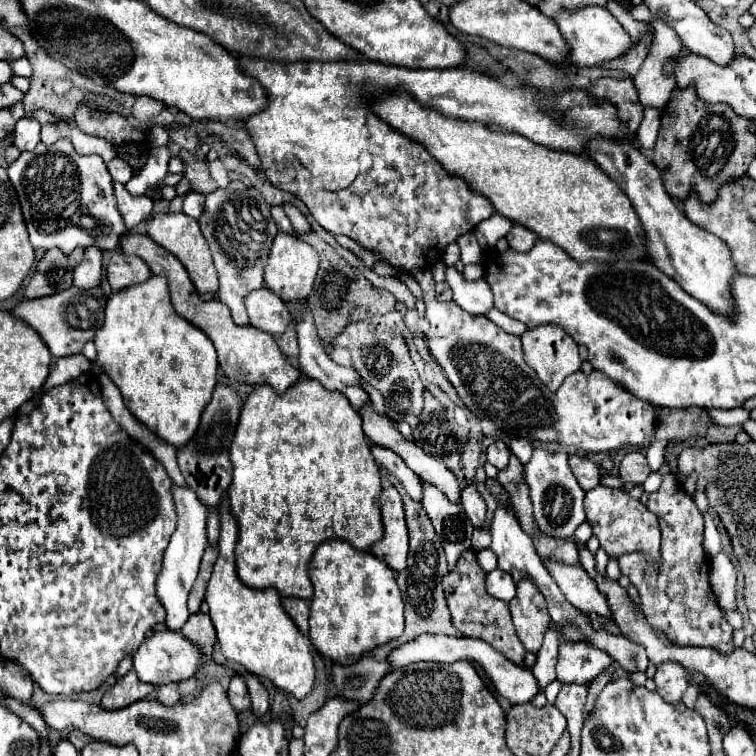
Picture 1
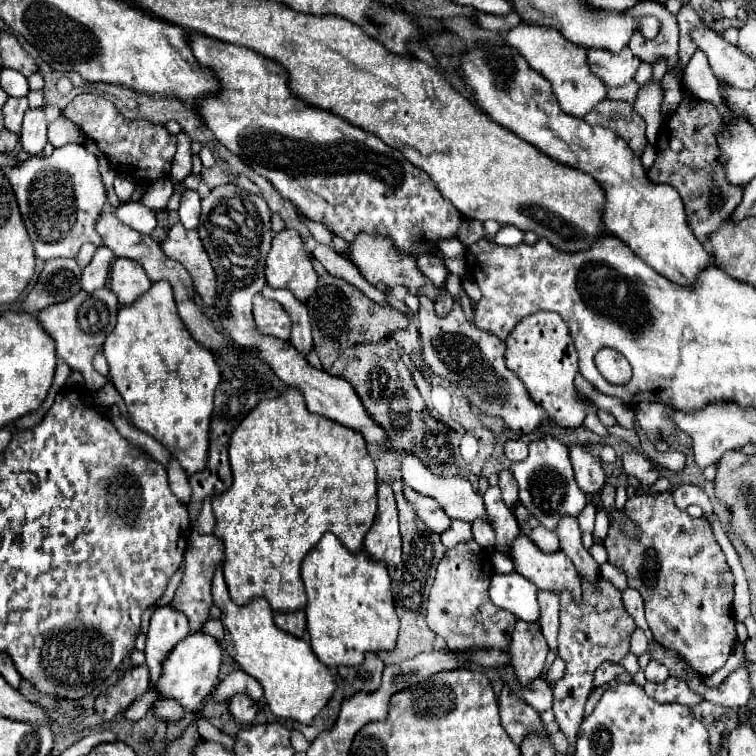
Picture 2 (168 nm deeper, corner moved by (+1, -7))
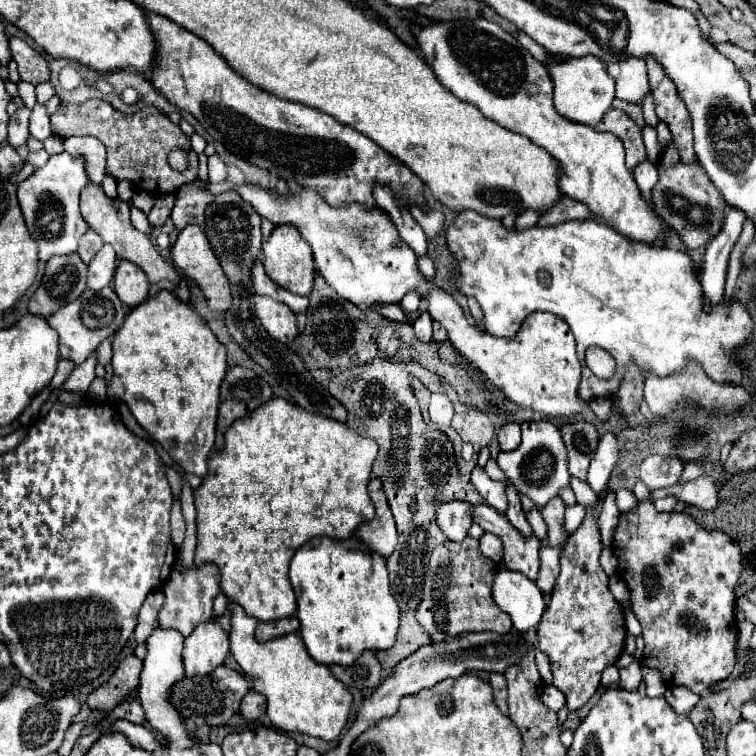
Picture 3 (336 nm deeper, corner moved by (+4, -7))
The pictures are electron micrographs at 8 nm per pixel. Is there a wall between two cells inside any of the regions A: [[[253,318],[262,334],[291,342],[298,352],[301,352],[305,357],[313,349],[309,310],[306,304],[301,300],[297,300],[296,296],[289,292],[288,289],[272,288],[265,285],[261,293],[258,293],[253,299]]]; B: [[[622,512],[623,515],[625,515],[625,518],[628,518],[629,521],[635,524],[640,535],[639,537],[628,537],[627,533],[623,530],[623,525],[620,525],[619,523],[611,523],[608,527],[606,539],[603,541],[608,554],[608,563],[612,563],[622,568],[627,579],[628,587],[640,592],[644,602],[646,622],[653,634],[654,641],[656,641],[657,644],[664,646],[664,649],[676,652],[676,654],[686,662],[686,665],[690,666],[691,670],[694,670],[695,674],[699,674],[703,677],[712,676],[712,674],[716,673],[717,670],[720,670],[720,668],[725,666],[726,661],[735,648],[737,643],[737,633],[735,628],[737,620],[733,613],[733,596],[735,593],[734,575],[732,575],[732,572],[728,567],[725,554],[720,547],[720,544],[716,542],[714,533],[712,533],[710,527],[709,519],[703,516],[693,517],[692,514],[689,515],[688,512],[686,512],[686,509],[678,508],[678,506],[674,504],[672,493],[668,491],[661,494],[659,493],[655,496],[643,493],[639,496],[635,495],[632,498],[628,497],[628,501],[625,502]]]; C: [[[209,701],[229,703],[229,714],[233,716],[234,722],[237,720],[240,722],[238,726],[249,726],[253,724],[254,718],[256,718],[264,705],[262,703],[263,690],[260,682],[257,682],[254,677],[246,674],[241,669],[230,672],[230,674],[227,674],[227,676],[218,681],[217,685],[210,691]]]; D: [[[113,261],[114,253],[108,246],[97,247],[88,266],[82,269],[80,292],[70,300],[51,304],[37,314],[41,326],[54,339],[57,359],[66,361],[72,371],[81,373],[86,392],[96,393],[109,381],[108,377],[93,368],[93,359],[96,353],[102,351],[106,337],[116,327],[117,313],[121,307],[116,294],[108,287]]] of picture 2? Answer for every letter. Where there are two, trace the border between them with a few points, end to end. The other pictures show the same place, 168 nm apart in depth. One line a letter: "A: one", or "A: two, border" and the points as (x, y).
A: two, border (261, 294), (275, 300), (289, 315), (291, 319), (289, 340)
B: one
C: two, border (229, 702), (236, 693), (247, 694), (254, 700), (261, 702)
D: two, border (107, 286), (100, 287), (91, 292), (81, 289)

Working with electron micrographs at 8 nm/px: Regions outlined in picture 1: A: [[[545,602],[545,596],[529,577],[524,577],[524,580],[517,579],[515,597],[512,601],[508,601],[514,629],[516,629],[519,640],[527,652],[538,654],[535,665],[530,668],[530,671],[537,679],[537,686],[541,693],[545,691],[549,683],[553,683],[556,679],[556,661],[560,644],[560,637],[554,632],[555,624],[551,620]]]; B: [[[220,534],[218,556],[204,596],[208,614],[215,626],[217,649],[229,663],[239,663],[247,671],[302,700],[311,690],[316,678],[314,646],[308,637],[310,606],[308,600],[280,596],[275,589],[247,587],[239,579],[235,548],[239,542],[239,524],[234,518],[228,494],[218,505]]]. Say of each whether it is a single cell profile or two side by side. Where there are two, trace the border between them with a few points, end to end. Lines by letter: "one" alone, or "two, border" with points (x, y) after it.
A: two, border (551, 621), (544, 632), (538, 653)
B: two, border (282, 598), (281, 606), (284, 611), (297, 628), (307, 636)

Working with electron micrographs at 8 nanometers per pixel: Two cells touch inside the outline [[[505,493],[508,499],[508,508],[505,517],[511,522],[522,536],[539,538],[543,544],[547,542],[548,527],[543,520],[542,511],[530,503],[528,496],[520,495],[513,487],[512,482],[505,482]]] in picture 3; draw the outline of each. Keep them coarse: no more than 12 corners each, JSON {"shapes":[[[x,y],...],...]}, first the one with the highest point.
{"shapes":[[[505,482],[508,508],[505,517],[522,536],[532,529],[523,513],[520,494]],[[520,495],[523,513],[532,535],[545,544],[548,527],[542,511]]]}

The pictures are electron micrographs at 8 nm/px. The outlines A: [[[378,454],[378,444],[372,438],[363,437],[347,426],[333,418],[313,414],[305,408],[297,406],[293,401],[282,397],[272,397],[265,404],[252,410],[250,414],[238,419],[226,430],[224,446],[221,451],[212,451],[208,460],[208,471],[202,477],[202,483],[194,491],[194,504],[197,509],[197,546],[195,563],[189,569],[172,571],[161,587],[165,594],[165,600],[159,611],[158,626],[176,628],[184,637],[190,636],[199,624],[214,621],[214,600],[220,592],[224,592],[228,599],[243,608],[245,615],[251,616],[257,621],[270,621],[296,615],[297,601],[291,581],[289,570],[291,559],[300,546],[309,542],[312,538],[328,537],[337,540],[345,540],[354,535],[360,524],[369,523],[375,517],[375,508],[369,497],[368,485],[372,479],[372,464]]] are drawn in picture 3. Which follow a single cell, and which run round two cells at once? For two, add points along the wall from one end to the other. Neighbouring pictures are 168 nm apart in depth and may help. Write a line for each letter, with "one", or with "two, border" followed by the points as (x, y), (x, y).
A: two, border (194, 565), (204, 561), (213, 562), (219, 570), (219, 586), (222, 591)

